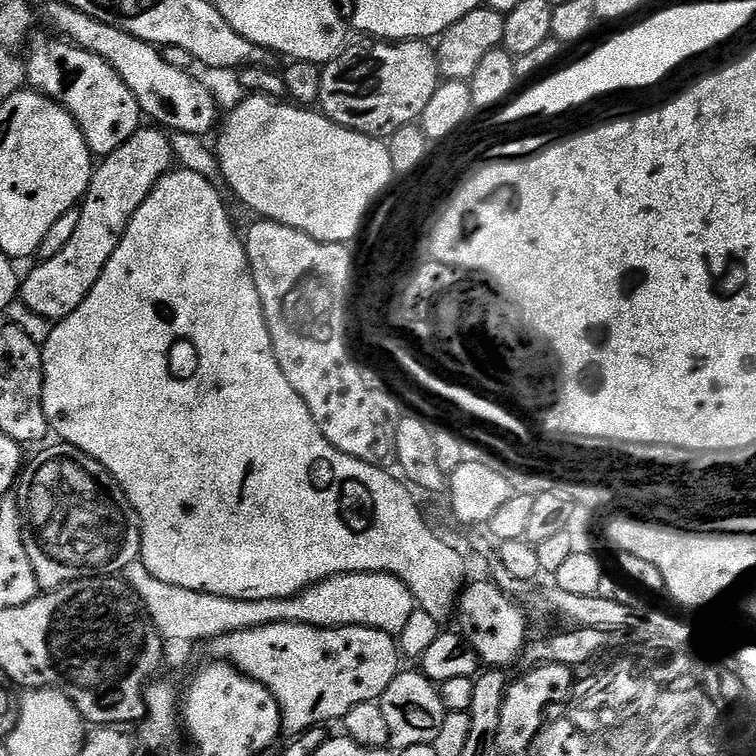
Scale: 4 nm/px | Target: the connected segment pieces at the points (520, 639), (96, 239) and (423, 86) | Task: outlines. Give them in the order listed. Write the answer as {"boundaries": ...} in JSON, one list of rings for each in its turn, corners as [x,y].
{"boundaries":[[[[484,579],[465,585],[457,599],[456,623],[459,633],[471,646],[481,663],[490,668],[506,668],[519,659],[528,638],[525,611],[492,581]]],[[[121,139],[116,149],[105,155],[101,164],[99,161],[95,165],[90,186],[78,205],[78,227],[74,229],[70,242],[66,242],[54,258],[40,260],[37,268],[28,277],[23,277],[18,300],[42,318],[59,322],[82,306],[86,294],[90,294],[94,282],[98,282],[106,262],[110,262],[114,250],[118,250],[130,226],[130,218],[134,218],[138,206],[146,202],[163,176],[160,160],[154,153],[128,156],[132,143],[131,139]]],[[[423,40],[364,43],[368,44],[345,47],[336,59],[323,65],[318,108],[343,128],[389,138],[400,127],[417,123],[434,98],[434,90],[440,87],[436,50]]]]}

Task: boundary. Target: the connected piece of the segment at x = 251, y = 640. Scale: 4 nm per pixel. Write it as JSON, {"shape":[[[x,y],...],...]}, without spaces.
{"shape":[[[267,624],[266,626],[254,626],[246,630],[234,630],[230,634],[222,634],[215,636],[210,642],[212,648],[212,656],[217,660],[223,660],[226,664],[232,664],[244,676],[248,676],[254,682],[258,682],[262,686],[266,686],[266,690],[270,690],[270,694],[278,702],[280,707],[280,722],[283,731],[288,734],[299,734],[308,732],[311,728],[331,725],[331,720],[336,722],[343,721],[344,715],[350,710],[354,710],[354,706],[358,706],[362,702],[379,701],[380,695],[386,690],[386,686],[390,686],[390,682],[394,682],[397,672],[401,671],[402,653],[398,647],[398,640],[391,632],[383,632],[377,628],[367,628],[366,626],[346,626],[345,628],[315,628],[309,624]]]}

